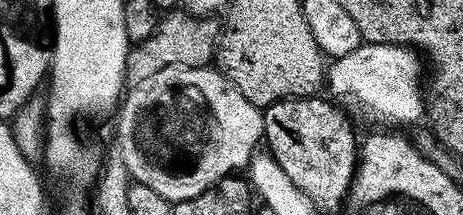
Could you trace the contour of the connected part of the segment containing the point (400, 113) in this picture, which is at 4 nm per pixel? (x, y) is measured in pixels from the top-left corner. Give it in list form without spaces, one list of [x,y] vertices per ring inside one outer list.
[[[362,42],[359,49],[355,49],[351,53],[347,53],[343,57],[332,60],[327,67],[327,87],[337,95],[350,95],[355,102],[361,107],[366,107],[373,115],[378,115],[385,123],[417,123],[420,119],[424,120],[427,115],[427,99],[423,94],[423,83],[421,87],[421,63],[423,67],[423,59],[414,48],[404,46],[400,43],[366,43]]]

